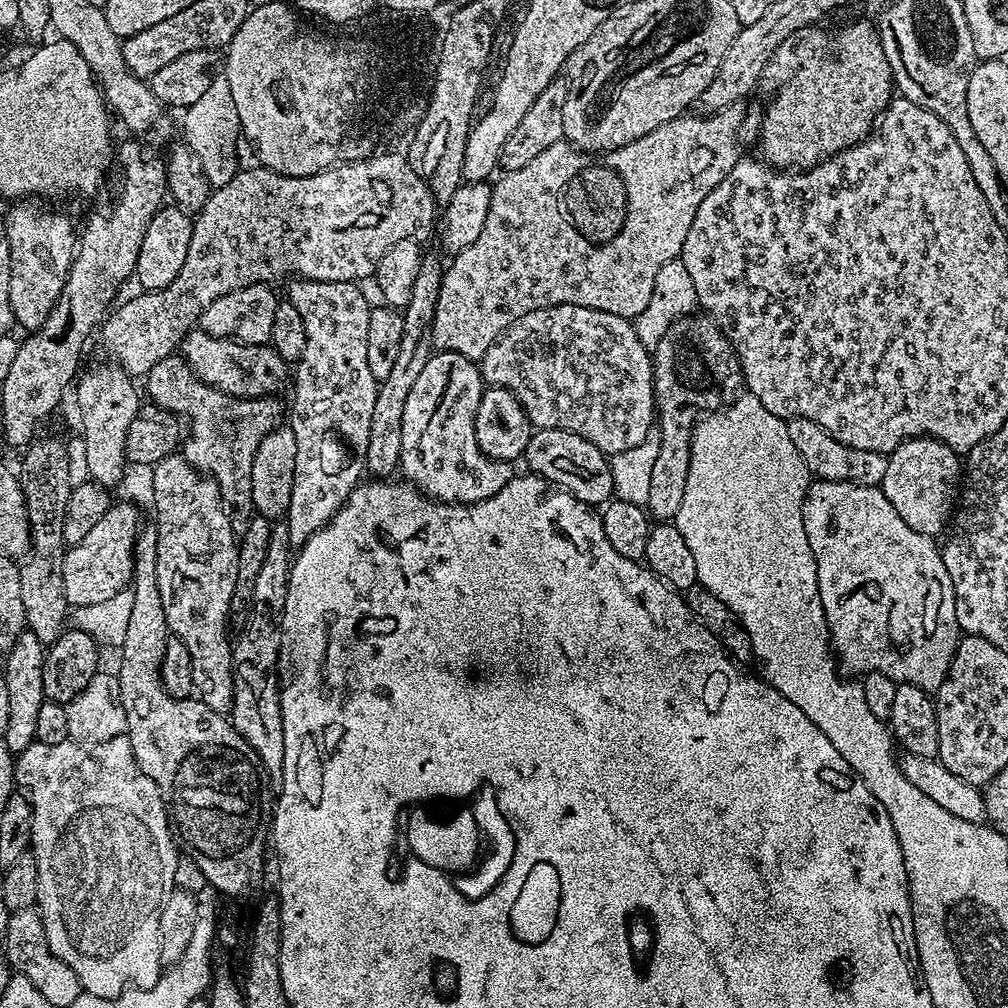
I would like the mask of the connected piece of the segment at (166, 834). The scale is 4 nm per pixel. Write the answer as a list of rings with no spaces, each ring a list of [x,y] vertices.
[[[127,735],[110,738],[97,744],[80,744],[77,740],[69,738],[66,742],[58,742],[58,746],[37,743],[26,746],[26,750],[22,750],[16,756],[16,787],[26,790],[28,800],[32,804],[30,855],[36,859],[38,866],[38,894],[35,907],[40,913],[50,950],[74,972],[79,987],[89,996],[114,1000],[128,989],[154,986],[160,981],[162,971],[158,946],[158,918],[162,918],[162,906],[166,906],[166,898],[176,888],[178,844],[170,827],[168,810],[164,806],[162,794],[156,783],[146,778],[146,774],[142,774]]]

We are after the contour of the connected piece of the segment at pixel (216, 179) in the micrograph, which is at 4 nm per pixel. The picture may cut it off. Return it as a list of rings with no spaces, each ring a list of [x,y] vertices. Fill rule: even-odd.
[[[216,80],[212,87],[194,106],[183,109],[184,136],[186,144],[193,150],[211,187],[220,187],[230,182],[238,170],[236,146],[240,143],[240,118],[232,96],[228,92],[227,81]]]

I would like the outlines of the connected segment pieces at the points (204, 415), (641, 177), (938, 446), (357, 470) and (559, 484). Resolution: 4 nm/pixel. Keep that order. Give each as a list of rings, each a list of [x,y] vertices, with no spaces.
[[[179,355],[167,356],[162,362],[158,362],[148,371],[146,377],[148,383],[147,399],[158,407],[165,408],[186,425],[186,439],[182,444],[182,455],[189,460],[192,467],[205,476],[211,476],[218,486],[220,496],[232,518],[232,531],[239,534],[246,530],[246,526],[253,518],[252,507],[252,467],[254,466],[254,454],[258,454],[258,446],[264,436],[270,434],[275,428],[281,427],[279,399],[270,396],[258,396],[245,398],[242,396],[227,396],[214,386],[202,382],[192,372],[192,367],[185,364]]]
[[[743,107],[727,108],[715,114],[685,114],[676,120],[666,122],[658,126],[658,130],[650,130],[642,138],[630,142],[613,152],[580,152],[567,142],[561,142],[554,146],[546,146],[538,158],[533,158],[531,162],[526,162],[513,172],[504,172],[492,184],[492,198],[490,200],[490,214],[486,214],[486,226],[482,234],[466,250],[455,253],[451,257],[452,265],[448,269],[443,269],[440,279],[440,289],[438,290],[438,310],[434,312],[434,322],[432,323],[432,343],[441,352],[457,352],[467,358],[467,360],[479,361],[484,356],[490,346],[503,332],[522,319],[526,314],[534,310],[542,310],[550,306],[559,304],[573,304],[574,306],[586,306],[594,310],[606,310],[610,314],[618,314],[635,318],[650,306],[650,298],[654,294],[654,284],[658,278],[658,270],[666,266],[666,262],[677,259],[686,242],[686,234],[690,234],[690,226],[698,214],[698,206],[734,170],[734,166],[742,159],[740,152],[740,123],[744,120]]]
[[[917,436],[915,440],[905,440],[899,444],[888,456],[886,466],[886,478],[884,479],[882,490],[898,510],[898,515],[902,517],[902,522],[910,526],[910,530],[918,530],[918,534],[923,536],[939,537],[939,532],[943,533],[949,527],[954,516],[954,509],[958,504],[958,489],[962,484],[962,460],[953,448],[943,444],[941,440],[934,440],[930,436]]]
[[[293,279],[292,284],[288,288],[287,303],[294,306],[294,310],[298,310],[298,314],[302,314],[302,322],[306,322],[306,350],[302,350],[302,358],[295,361],[294,379],[291,381],[292,388],[292,421],[290,427],[294,434],[294,442],[298,442],[298,455],[294,458],[294,490],[290,490],[290,506],[286,523],[288,525],[288,533],[290,534],[290,542],[293,549],[299,550],[304,547],[304,543],[315,534],[318,530],[325,528],[334,518],[334,514],[338,514],[341,506],[350,498],[350,494],[361,483],[362,477],[365,475],[366,469],[366,446],[370,446],[370,417],[374,414],[374,398],[378,381],[374,378],[374,374],[370,374],[370,365],[366,362],[366,333],[370,326],[370,314],[372,308],[368,300],[359,292],[355,283],[347,284],[346,282],[318,282],[317,280]]]
[[[542,428],[533,431],[530,446],[526,446],[522,457],[528,463],[527,471],[543,478],[549,485],[570,492],[584,504],[603,506],[613,499],[614,478],[609,457],[594,442],[586,442],[570,430]]]

